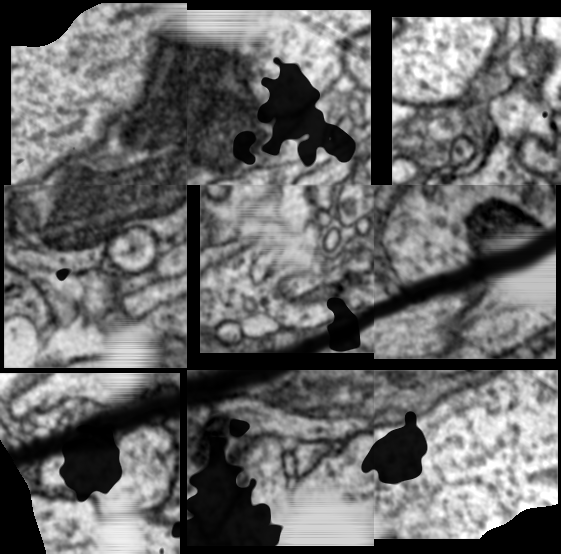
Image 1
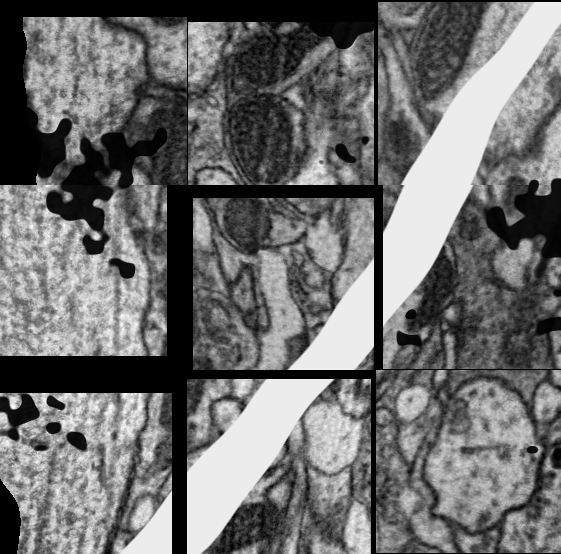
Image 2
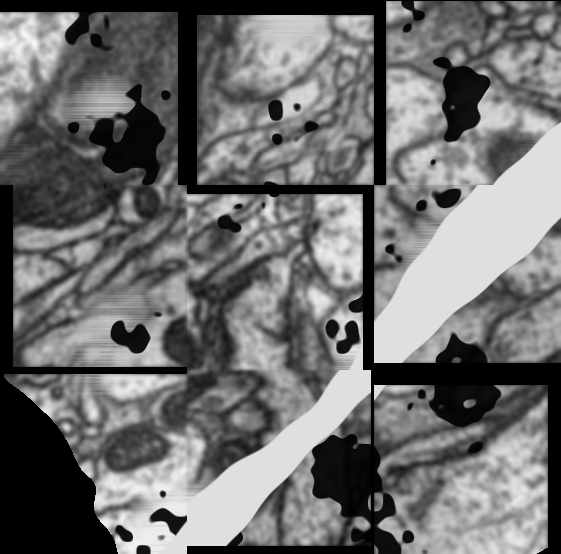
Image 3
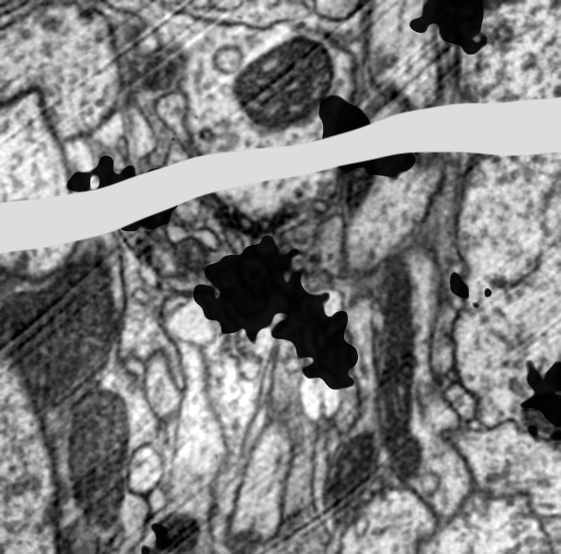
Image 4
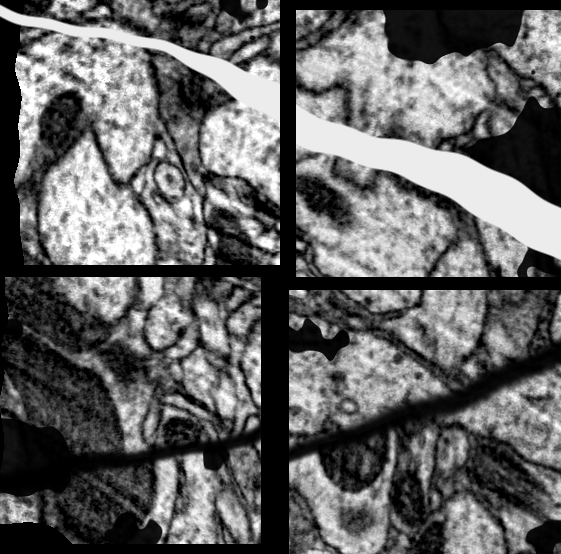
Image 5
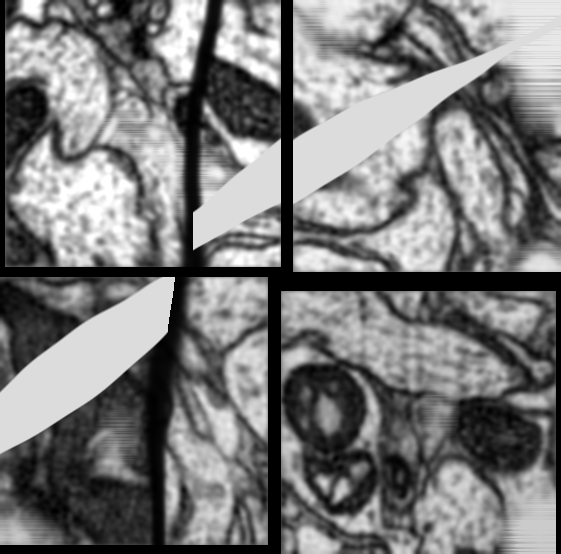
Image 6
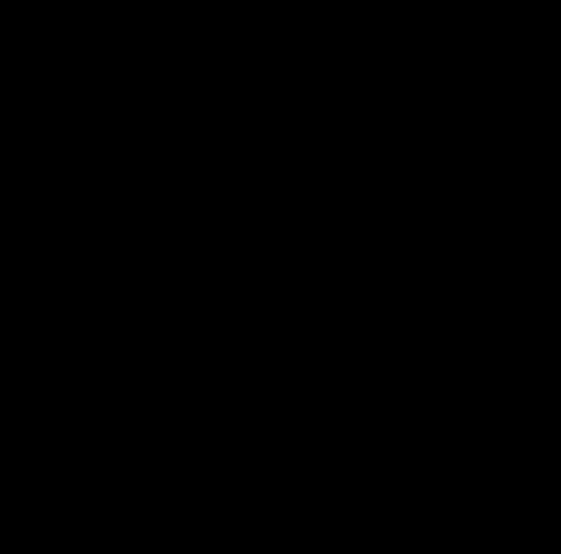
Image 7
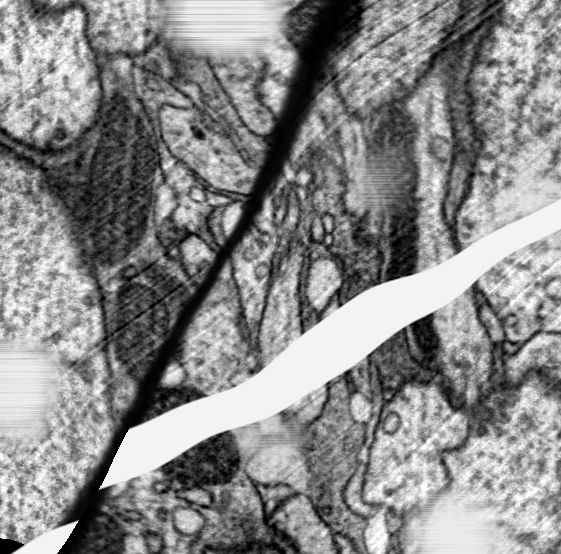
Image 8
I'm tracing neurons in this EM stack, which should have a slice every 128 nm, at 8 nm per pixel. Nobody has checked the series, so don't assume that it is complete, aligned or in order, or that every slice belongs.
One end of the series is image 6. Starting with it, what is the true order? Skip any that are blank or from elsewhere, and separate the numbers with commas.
6, 5, 3, 1, 4, 8, 2

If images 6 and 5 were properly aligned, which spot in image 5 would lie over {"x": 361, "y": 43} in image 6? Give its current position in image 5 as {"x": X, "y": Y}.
{"x": 457, "y": 122}

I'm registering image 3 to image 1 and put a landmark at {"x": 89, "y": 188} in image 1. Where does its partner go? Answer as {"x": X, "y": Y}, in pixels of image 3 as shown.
{"x": 77, "y": 173}

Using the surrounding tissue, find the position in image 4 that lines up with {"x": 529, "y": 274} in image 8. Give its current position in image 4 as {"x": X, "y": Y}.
{"x": 504, "y": 370}

